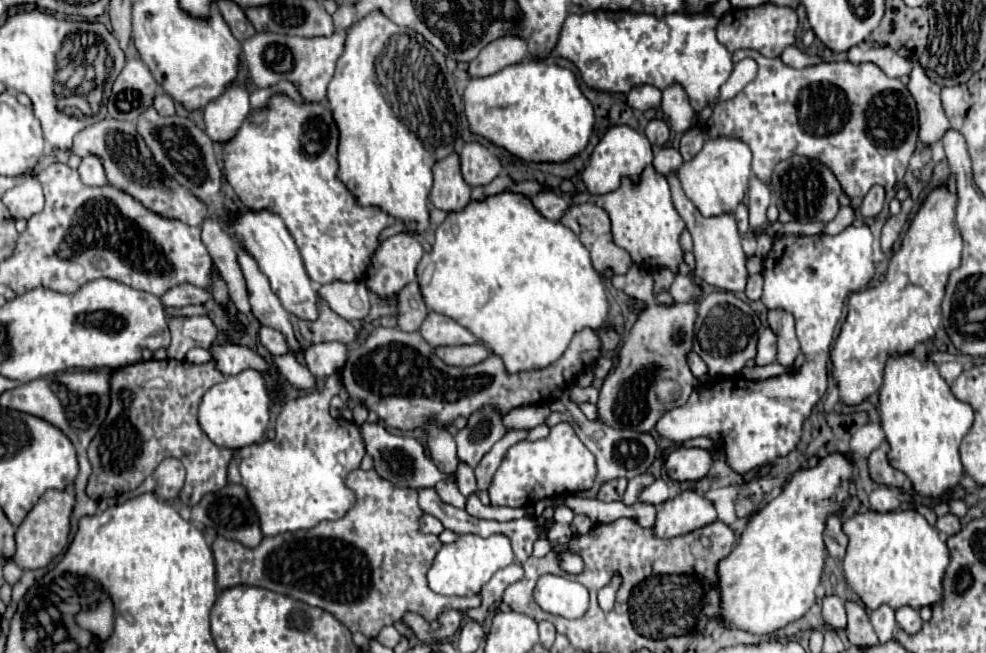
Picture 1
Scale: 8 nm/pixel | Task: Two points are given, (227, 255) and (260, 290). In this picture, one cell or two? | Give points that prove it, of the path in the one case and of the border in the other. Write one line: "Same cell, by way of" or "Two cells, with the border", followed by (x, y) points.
Two cells, with the border (237, 244), (236, 249), (238, 252), (238, 261), (241, 265), (246, 280), (246, 289), (248, 290), (248, 299), (251, 305), (251, 316)

